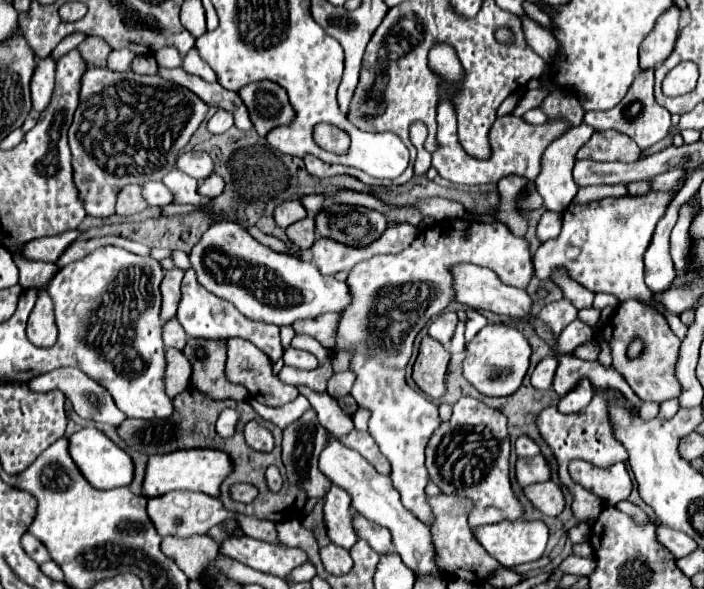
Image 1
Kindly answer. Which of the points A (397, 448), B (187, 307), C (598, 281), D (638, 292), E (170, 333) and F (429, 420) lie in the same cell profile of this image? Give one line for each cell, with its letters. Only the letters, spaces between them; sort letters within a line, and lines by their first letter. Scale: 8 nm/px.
A F
B
C D
E

